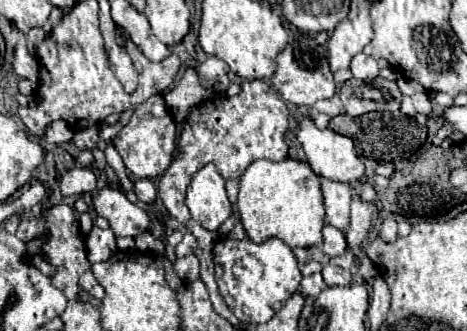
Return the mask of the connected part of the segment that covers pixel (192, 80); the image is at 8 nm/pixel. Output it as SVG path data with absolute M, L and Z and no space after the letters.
M188 68L182 76L182 80L176 84L174 90L166 92L164 96L164 102L172 114L172 118L176 122L184 122L190 114L190 110L194 106L200 106L206 98L208 98L208 92L200 86L198 82L198 74L194 68Z

